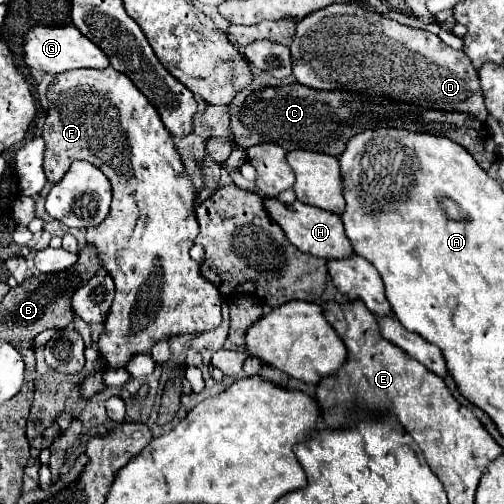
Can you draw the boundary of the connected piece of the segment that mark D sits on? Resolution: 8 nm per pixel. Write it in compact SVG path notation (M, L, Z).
M337 3L301 19L291 55L295 79L311 89L357 91L429 109L469 113L481 123L489 115L477 69L463 51L443 45L429 31L399 25L361 5Z

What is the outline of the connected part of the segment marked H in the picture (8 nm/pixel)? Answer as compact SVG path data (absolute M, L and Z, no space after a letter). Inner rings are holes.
M265 199L265 209L267 213L271 215L271 219L281 225L281 229L285 231L287 239L303 253L313 253L313 255L319 255L323 259L331 259L331 257L349 257L353 253L353 247L345 235L345 229L343 229L343 221L339 215L331 213L331 211L325 211L325 209L319 209L319 207L311 207L311 205L305 205L301 201L295 201L291 205L287 203L281 203L277 199Z

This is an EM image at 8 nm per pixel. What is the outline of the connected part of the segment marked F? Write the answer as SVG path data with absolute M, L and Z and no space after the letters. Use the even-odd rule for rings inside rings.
M75 69L55 75L47 87L49 111L43 125L45 141L45 177L57 183L75 159L91 161L97 165L113 185L111 213L103 223L87 229L87 241L95 245L103 269L107 269L115 281L115 299L107 321L103 323L105 337L99 337L99 357L103 367L87 375L79 383L83 399L89 399L107 385L103 385L103 373L107 369L123 369L131 357L145 353L163 337L173 337L181 333L203 333L219 327L221 323L221 303L223 297L211 285L211 281L201 277L199 263L189 257L189 249L199 233L195 219L195 187L185 173L181 157L173 145L171 133L163 127L161 117L155 107L143 97L143 93L133 85L129 77L107 69Z

